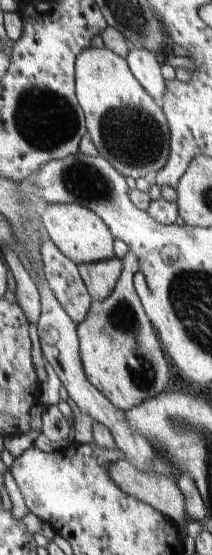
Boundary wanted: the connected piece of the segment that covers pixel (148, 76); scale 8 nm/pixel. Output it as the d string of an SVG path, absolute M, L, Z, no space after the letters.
M131 45L126 59L144 89L162 105L167 90L167 80L162 75L163 61L153 51L134 45Z

